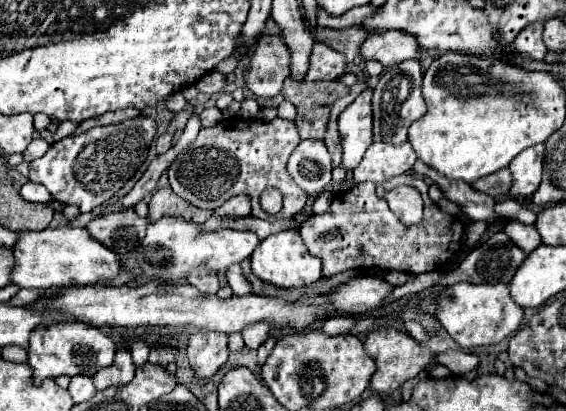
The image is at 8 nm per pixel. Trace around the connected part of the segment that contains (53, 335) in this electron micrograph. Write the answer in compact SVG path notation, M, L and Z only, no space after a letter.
M54 323L38 325L30 335L28 345L28 365L32 367L32 383L40 385L48 377L58 375L94 375L98 369L112 365L116 353L116 343L100 329L86 323Z

